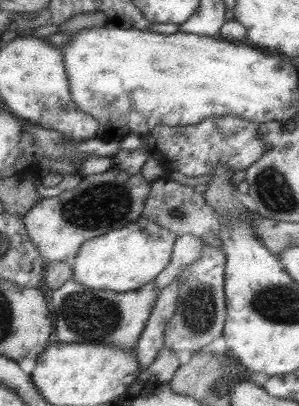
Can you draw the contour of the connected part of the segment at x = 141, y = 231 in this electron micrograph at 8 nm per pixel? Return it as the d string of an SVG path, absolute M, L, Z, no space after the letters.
M143 217L105 235L88 239L77 252L72 265L72 278L83 287L93 290L125 293L140 289L151 281L170 262L176 236Z

